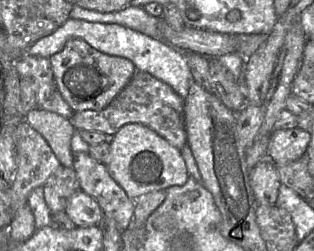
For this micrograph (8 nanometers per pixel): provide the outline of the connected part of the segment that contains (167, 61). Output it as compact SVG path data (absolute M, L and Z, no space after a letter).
M68 19L53 33L36 41L28 49L28 54L49 59L60 52L71 38L81 38L102 53L129 59L138 71L149 73L168 84L183 99L188 95L191 84L195 82L182 51L131 28L114 23Z

